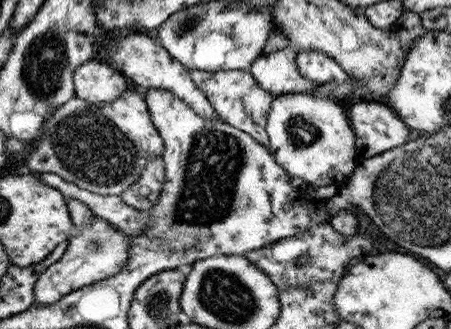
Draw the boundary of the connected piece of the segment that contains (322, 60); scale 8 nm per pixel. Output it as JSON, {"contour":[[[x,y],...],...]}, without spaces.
{"contour":[[[297,51],[295,52],[295,63],[297,70],[306,81],[314,81],[319,85],[328,83],[342,84],[349,77],[342,71],[330,57],[322,51]]]}

